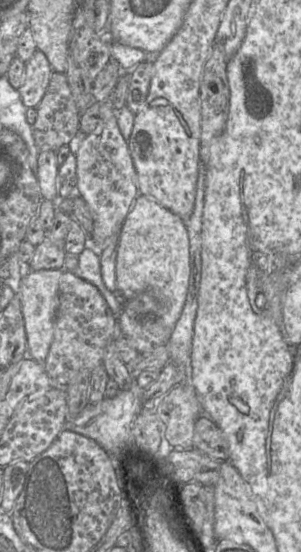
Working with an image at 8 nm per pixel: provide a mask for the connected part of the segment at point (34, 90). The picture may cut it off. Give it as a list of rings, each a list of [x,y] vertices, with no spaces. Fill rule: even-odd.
[[[37,49],[25,63],[25,79],[18,89],[22,103],[27,108],[36,108],[40,103],[48,88],[52,72],[46,55]]]

